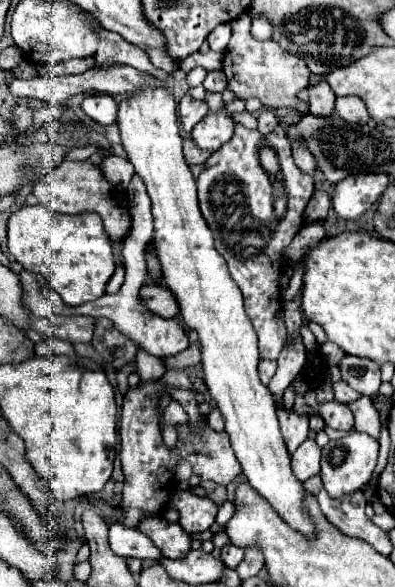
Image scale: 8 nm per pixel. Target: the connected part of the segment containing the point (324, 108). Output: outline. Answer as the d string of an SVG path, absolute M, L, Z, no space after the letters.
M320 78L316 84L308 86L308 102L310 114L314 116L328 116L334 112L334 92L326 78Z

